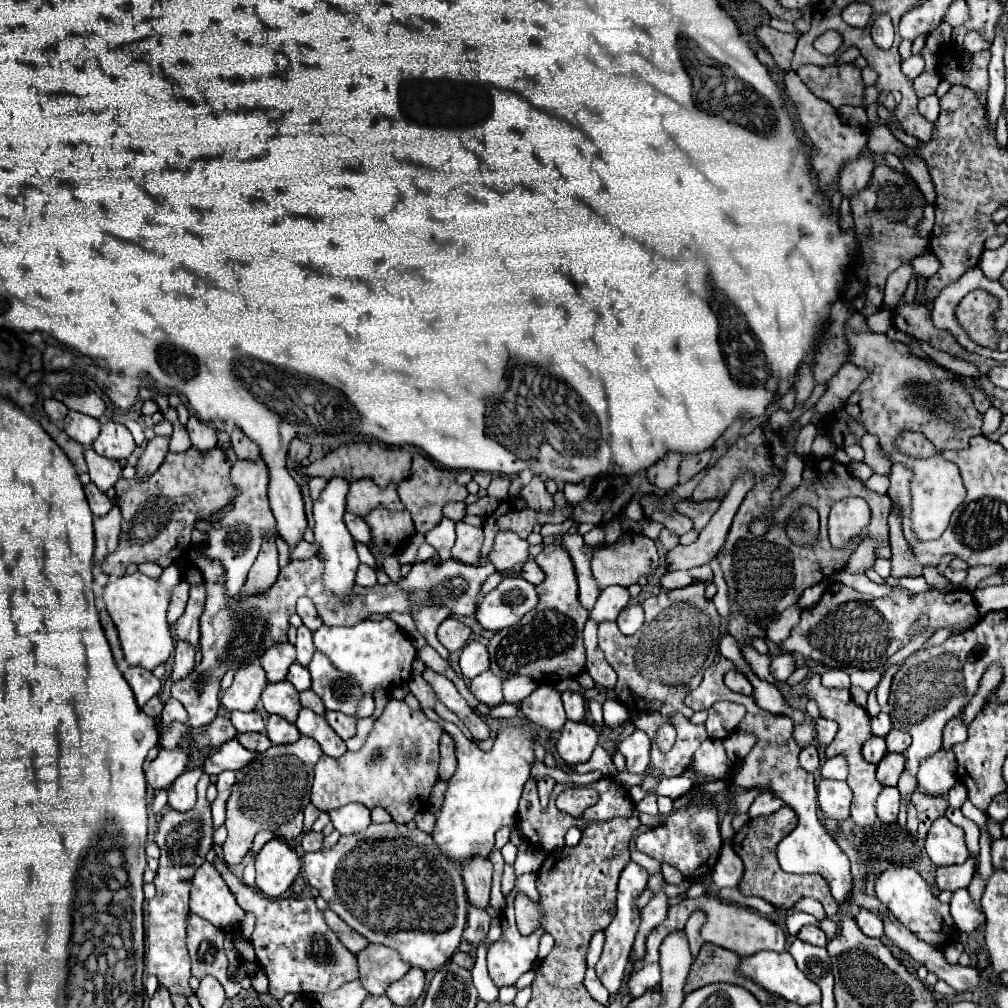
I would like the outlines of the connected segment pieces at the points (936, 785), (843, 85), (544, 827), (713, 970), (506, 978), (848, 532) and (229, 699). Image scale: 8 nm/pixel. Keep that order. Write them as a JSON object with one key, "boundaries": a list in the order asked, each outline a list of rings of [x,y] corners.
{"boundaries":[[[[938,750],[920,762],[918,784],[930,794],[946,794],[956,784],[956,758],[950,750]]],[[[852,64],[828,68],[800,68],[798,76],[814,96],[826,100],[834,108],[840,108],[844,104],[850,106],[862,104],[864,84],[860,68]]],[[[530,778],[528,784],[524,786],[522,798],[520,798],[520,810],[518,810],[518,818],[522,820],[520,824],[524,824],[524,832],[526,832],[526,840],[534,846],[540,846],[544,850],[556,850],[564,846],[564,836],[566,832],[576,826],[580,830],[584,830],[586,822],[582,818],[572,818],[564,812],[560,812],[554,804],[558,794],[550,796],[550,804],[548,808],[540,808],[538,802],[538,790],[536,790],[536,782]]],[[[704,944],[692,964],[684,992],[690,994],[690,992],[694,992],[706,984],[714,984],[714,982],[730,982],[730,984],[748,988],[762,1004],[766,1004],[768,996],[764,996],[764,992],[760,992],[760,988],[756,988],[756,984],[748,984],[748,980],[740,980],[740,976],[736,976],[736,964],[740,964],[740,956],[728,952],[720,946]]],[[[516,890],[506,894],[506,908],[502,912],[502,936],[488,950],[488,972],[494,984],[506,986],[514,984],[524,972],[534,966],[538,958],[538,942],[544,934],[542,928],[534,931],[532,936],[522,936],[514,920],[514,898]]],[[[844,498],[832,506],[830,512],[830,542],[834,548],[842,548],[850,538],[858,536],[868,526],[870,510],[860,498]]],[[[252,662],[248,666],[242,666],[234,674],[234,682],[228,690],[222,692],[222,704],[232,710],[254,710],[262,690],[266,688],[266,674],[260,666],[260,662]]]]}

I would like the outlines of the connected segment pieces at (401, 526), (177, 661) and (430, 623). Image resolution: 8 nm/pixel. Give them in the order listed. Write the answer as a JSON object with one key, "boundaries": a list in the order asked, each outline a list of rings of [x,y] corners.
{"boundaries":[[[[376,508],[364,516],[364,522],[372,534],[370,550],[376,558],[376,568],[382,568],[386,556],[396,556],[416,532],[408,510],[390,512],[386,508]]],[[[178,640],[176,642],[176,652],[174,652],[174,668],[172,668],[172,682],[188,676],[188,672],[194,668],[194,652],[196,646]]],[[[412,604],[412,608],[410,608],[410,616],[414,618],[414,624],[416,624],[418,632],[428,640],[428,644],[444,659],[447,659],[450,653],[438,642],[436,630],[450,614],[452,614],[452,610],[442,608],[442,606],[418,606],[418,604]]]]}

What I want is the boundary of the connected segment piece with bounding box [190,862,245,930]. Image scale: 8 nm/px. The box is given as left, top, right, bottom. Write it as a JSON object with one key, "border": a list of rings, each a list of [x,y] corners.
{"border":[[[204,862],[192,878],[190,910],[222,930],[234,920],[242,922],[245,917],[245,912],[238,908],[232,892],[210,862]]]}

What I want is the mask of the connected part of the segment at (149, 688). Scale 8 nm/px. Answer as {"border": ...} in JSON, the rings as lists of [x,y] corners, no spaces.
{"border":[[[126,668],[124,670],[124,678],[130,684],[134,696],[136,696],[136,704],[142,708],[152,696],[156,696],[160,692],[160,680],[154,678],[148,670],[144,668]]]}

